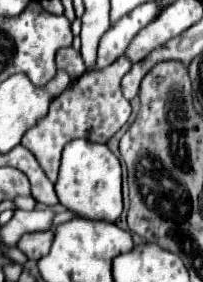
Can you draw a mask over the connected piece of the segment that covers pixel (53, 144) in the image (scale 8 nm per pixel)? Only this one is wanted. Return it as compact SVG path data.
M119 57L109 67L83 73L79 79L73 79L69 87L51 103L47 115L39 119L35 127L25 131L21 145L27 147L37 157L39 165L43 167L43 171L47 173L51 181L57 179L59 159L61 159L61 151L65 143L77 137L97 141L97 143L107 143L127 123L131 115L131 105L121 95L119 83L129 69L131 69L131 63L127 61L127 57Z

